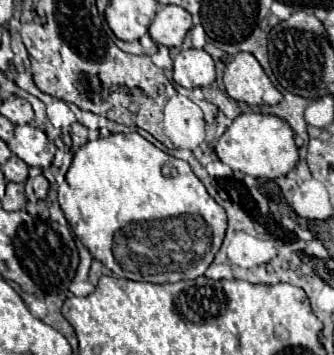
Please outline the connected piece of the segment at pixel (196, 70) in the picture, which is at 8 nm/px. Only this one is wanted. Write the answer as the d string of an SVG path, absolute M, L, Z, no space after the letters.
M184 49L173 61L173 81L184 89L208 87L216 79L214 61L204 49Z

